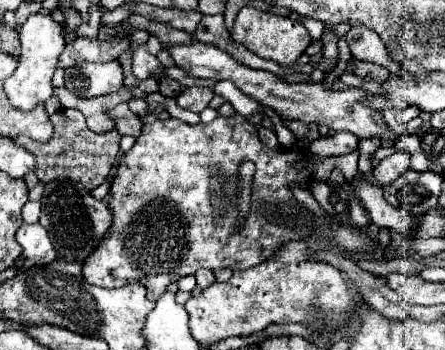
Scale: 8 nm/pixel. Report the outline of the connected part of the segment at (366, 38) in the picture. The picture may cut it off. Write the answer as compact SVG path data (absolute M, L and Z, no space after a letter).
M358 25L358 27L352 27L348 33L346 33L346 43L354 55L354 59L362 59L362 61L372 61L372 63L378 63L378 65L384 65L390 73L408 73L406 69L402 69L398 63L394 63L388 55L386 55L386 49L384 49L384 43L380 41L380 37Z

